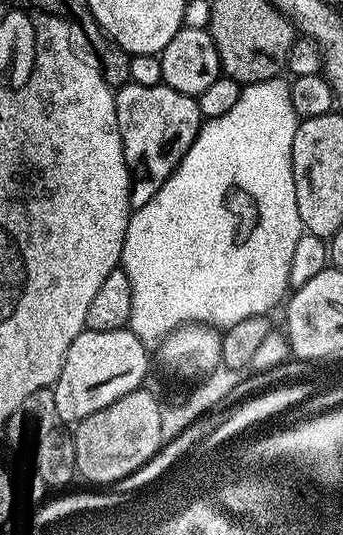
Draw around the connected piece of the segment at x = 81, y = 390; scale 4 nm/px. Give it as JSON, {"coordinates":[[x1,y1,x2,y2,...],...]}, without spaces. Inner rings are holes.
{"coordinates":[[130,328,117,331,87,329,77,335,65,355,61,375,53,386,60,422,78,423,93,415,93,411,109,407,109,403,121,399,121,395,129,395,129,391,140,388,147,373,147,359,149,363,148,346]]}

